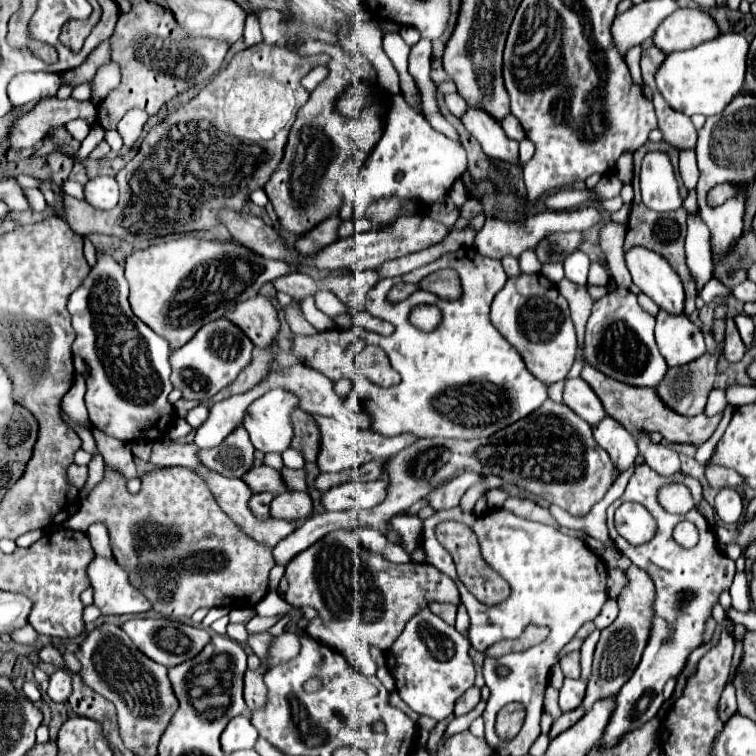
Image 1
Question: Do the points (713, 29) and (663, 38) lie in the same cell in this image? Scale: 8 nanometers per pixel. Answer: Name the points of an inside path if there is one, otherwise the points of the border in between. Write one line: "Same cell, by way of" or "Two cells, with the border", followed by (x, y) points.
Same cell, by way of (664, 41)

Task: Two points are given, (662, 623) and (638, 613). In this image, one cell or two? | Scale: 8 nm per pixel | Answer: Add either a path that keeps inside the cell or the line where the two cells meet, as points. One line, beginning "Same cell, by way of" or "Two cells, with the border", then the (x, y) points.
Two cells, with the border (634, 671), (645, 651), (651, 631), (655, 585), (645, 571), (642, 571), (642, 569), (633, 564)

